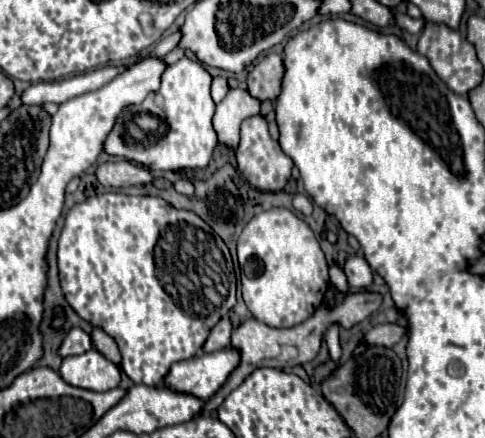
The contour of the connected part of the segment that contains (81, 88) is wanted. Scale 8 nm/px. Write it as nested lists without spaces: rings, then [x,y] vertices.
[[[128,64],[128,66],[104,66],[104,68],[84,72],[84,74],[62,78],[62,80],[34,82],[22,92],[22,102],[26,102],[26,104],[46,104],[46,102],[62,104],[70,98],[76,98],[76,96],[82,96],[82,94],[88,94],[88,92],[102,88],[104,84],[114,80],[118,74],[122,74],[130,66],[132,64]]]

